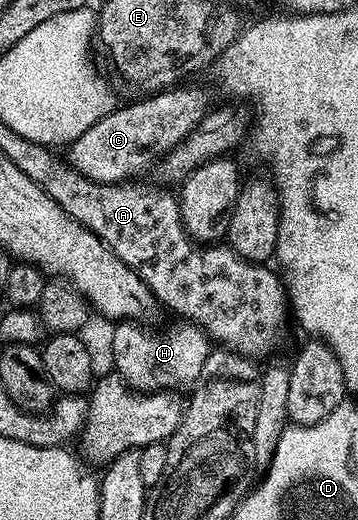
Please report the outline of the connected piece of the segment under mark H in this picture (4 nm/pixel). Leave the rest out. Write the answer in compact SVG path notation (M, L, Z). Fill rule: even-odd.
M123 319L115 325L115 330L113 331L113 363L115 364L114 372L120 373L125 380L127 380L128 385L132 389L140 393L158 393L160 391L183 391L183 388L188 385L188 387L194 386L196 382L203 377L202 367L205 365L205 359L207 359L213 348L213 341L211 337L207 335L198 325L192 323L190 320L179 319L176 320L176 325L167 325L164 329L146 329L146 324L136 323L131 319Z

